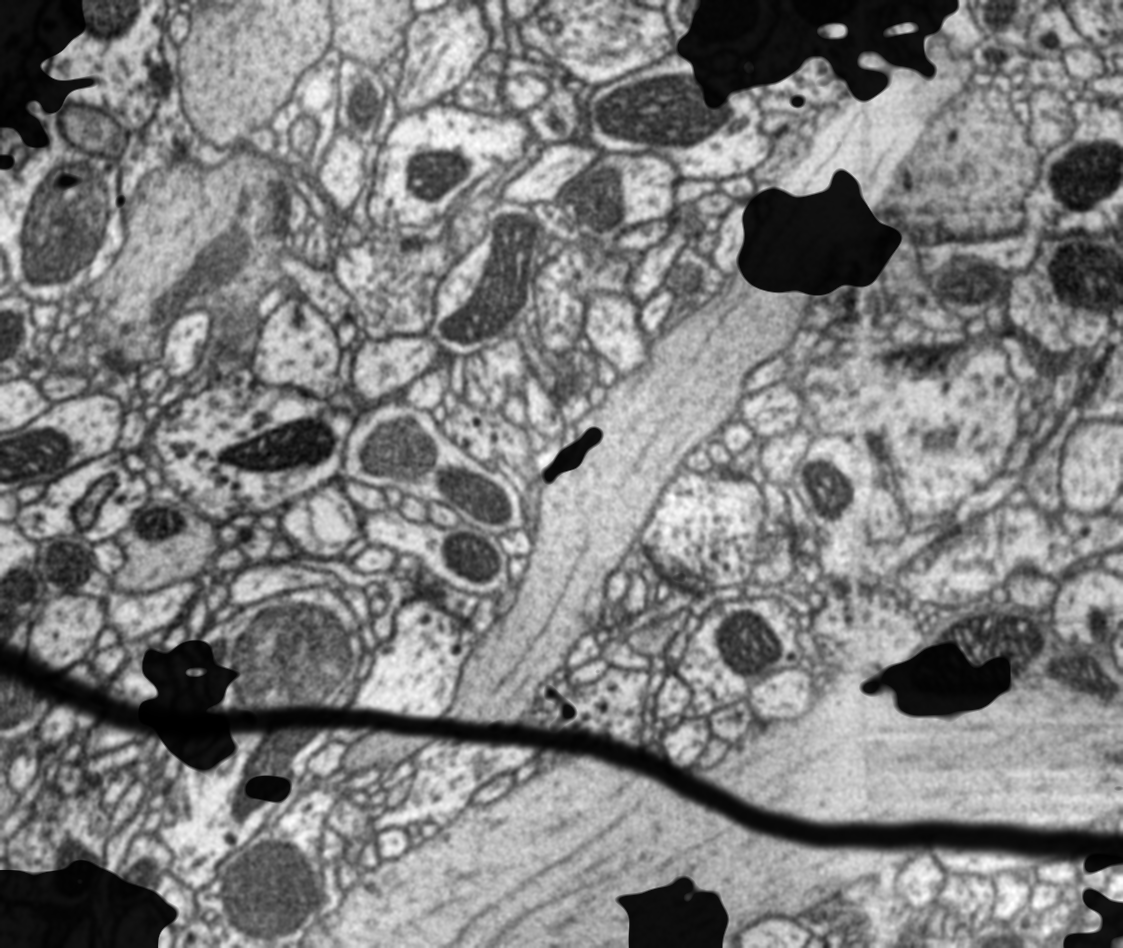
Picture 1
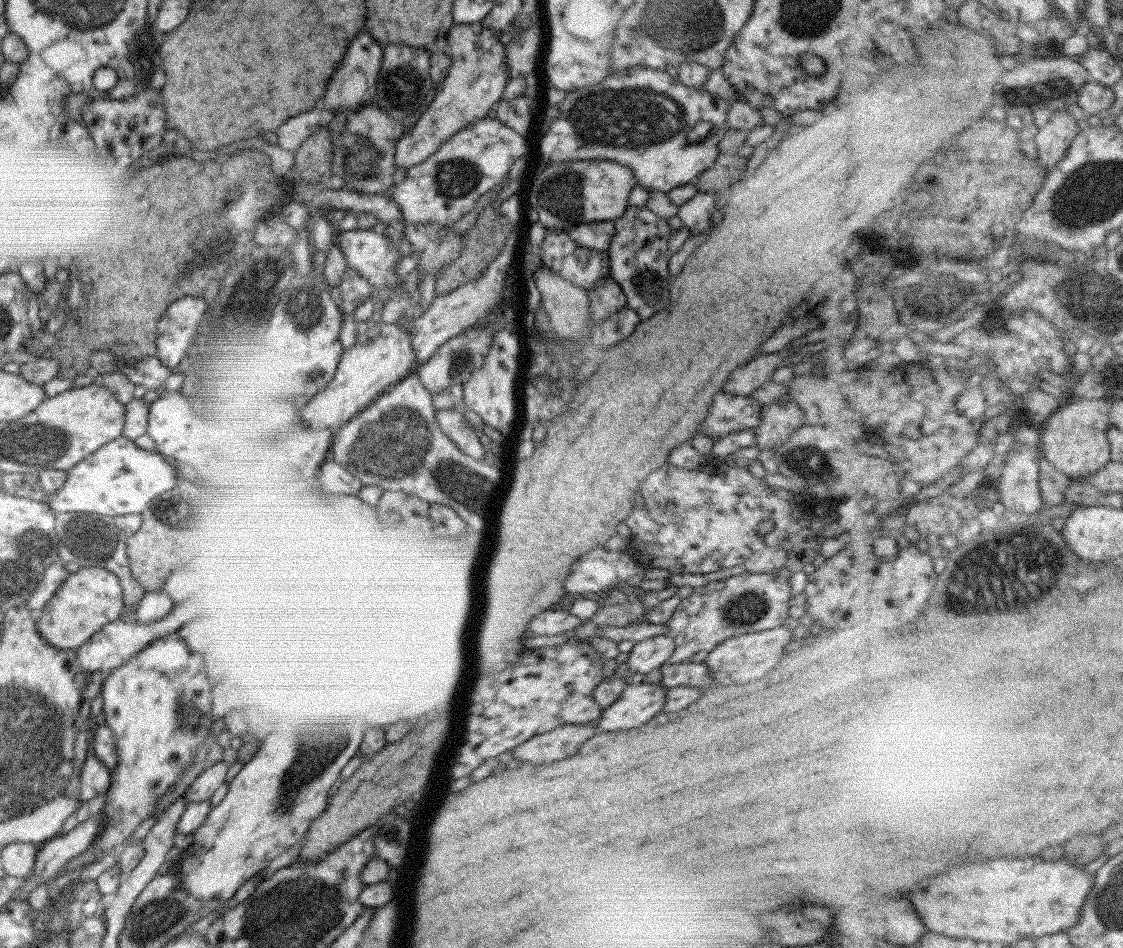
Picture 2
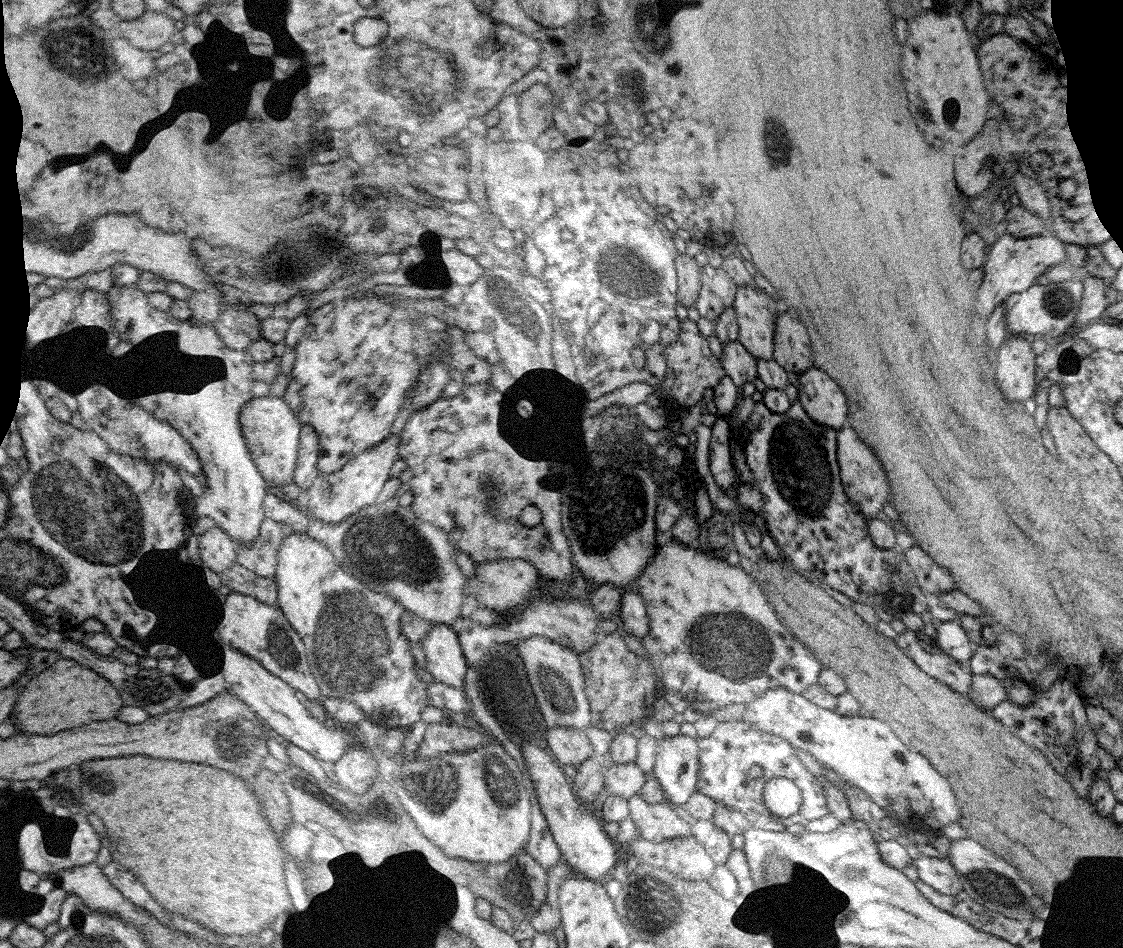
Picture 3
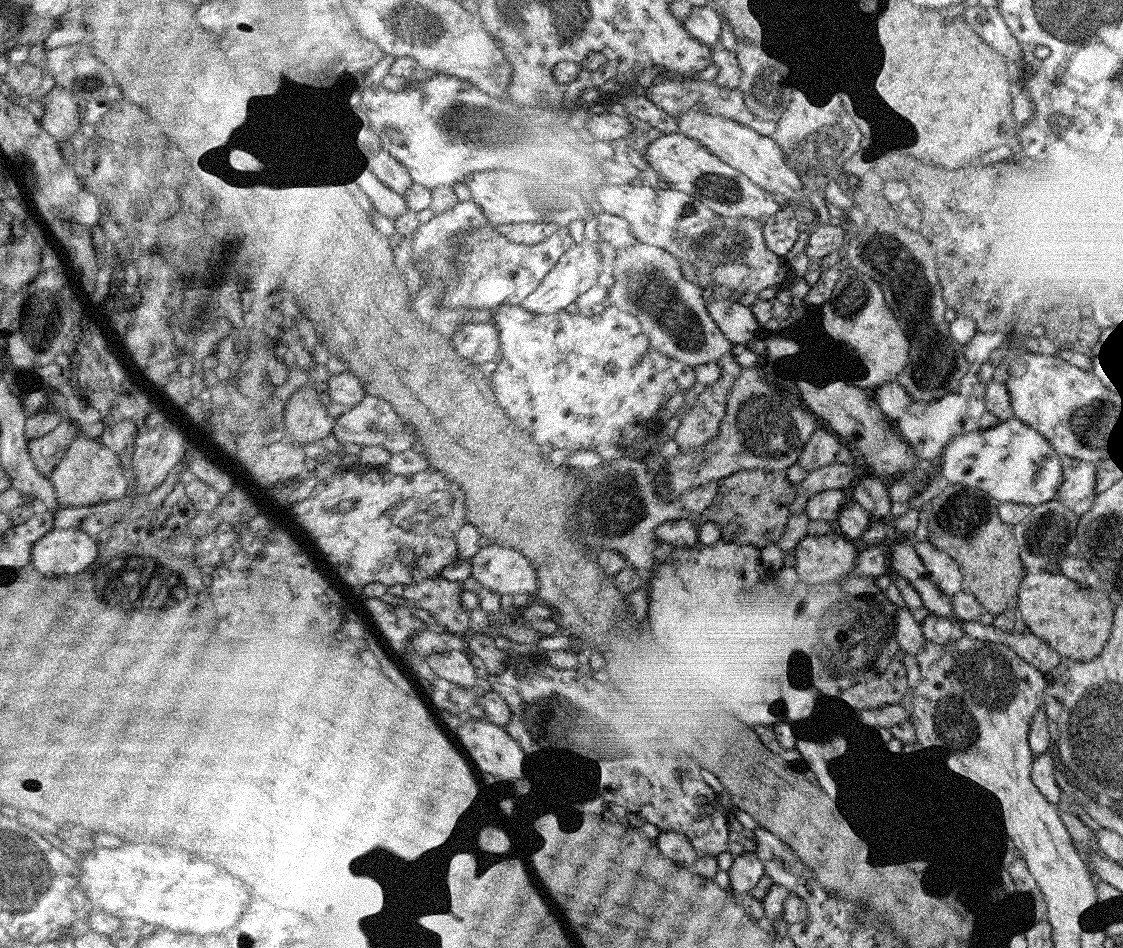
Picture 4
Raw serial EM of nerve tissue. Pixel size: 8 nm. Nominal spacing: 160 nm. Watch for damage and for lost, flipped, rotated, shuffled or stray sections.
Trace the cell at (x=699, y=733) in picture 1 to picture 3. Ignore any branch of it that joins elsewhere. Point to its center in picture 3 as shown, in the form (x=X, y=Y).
(x=820, y=396)

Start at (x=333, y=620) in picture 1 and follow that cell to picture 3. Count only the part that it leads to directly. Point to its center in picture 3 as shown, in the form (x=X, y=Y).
(x=726, y=757)

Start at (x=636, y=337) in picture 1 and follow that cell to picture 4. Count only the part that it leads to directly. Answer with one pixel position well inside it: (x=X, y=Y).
(x=575, y=274)

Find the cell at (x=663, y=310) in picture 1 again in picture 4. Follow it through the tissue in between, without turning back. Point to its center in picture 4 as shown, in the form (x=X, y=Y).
(x=478, y=342)

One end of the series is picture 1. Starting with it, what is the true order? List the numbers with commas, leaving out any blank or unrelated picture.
1, 2, 4, 3

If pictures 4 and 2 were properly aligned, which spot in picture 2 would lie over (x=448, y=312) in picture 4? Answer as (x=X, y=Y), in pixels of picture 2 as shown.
(x=636, y=305)

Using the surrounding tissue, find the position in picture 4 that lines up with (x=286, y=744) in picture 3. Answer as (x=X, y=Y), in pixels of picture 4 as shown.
(x=828, y=182)

